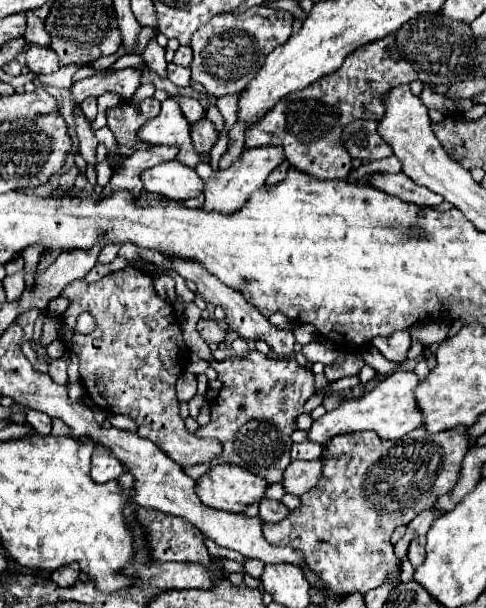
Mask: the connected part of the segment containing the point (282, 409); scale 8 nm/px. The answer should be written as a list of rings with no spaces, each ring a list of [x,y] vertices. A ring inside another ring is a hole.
[[[177,297],[177,303],[181,305],[187,317],[187,321],[181,327],[185,345],[201,359],[211,361],[211,367],[223,381],[221,393],[215,401],[211,401],[211,421],[195,431],[197,437],[217,437],[223,443],[223,453],[207,465],[185,467],[187,475],[199,481],[199,477],[207,473],[209,467],[215,467],[219,463],[233,463],[247,467],[255,475],[265,477],[267,483],[283,481],[283,471],[291,463],[289,449],[293,445],[291,433],[295,431],[295,417],[303,413],[305,401],[315,393],[313,373],[309,369],[299,367],[293,357],[275,359],[261,355],[259,351],[249,351],[243,357],[235,355],[225,361],[215,361],[209,351],[209,345],[201,339],[195,327],[201,317],[201,309],[195,303],[183,301],[181,297]],[[237,451],[241,451],[241,455]]]

